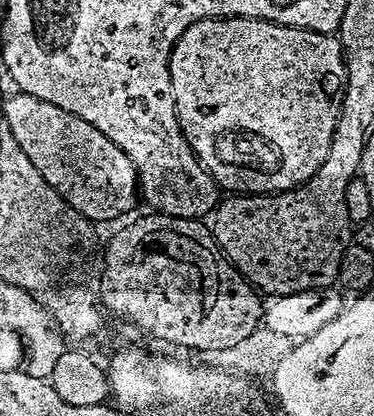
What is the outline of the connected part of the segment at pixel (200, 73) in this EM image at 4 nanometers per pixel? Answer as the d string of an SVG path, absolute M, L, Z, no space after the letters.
M202 19L189 25L189 29L185 29L185 33L181 33L175 42L175 48L171 51L171 80L183 136L189 141L199 164L211 174L216 184L227 193L275 195L279 191L294 191L314 177L321 165L325 165L339 121L343 89L347 82L347 63L343 60L343 47L335 33L326 35L300 27L270 23L264 19Z

